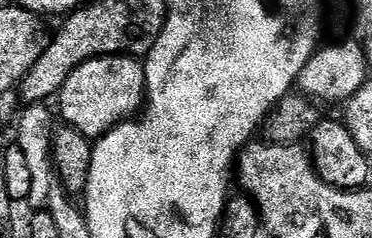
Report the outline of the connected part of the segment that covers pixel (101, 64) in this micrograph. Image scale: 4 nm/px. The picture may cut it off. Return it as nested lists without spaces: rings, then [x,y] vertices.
[[[107,55],[86,61],[66,77],[58,102],[60,115],[64,118],[61,120],[95,141],[119,123],[133,118],[145,106],[143,62],[131,55]]]

